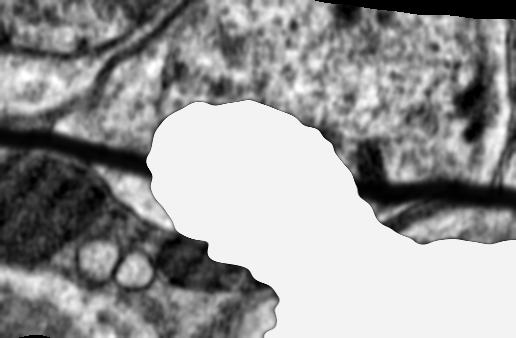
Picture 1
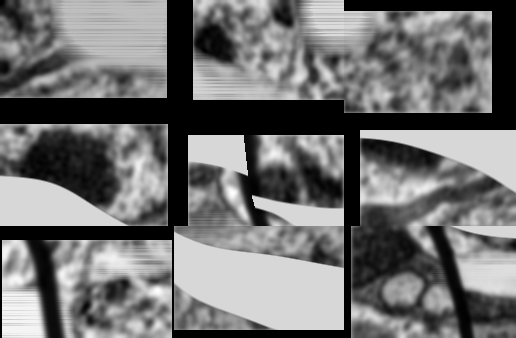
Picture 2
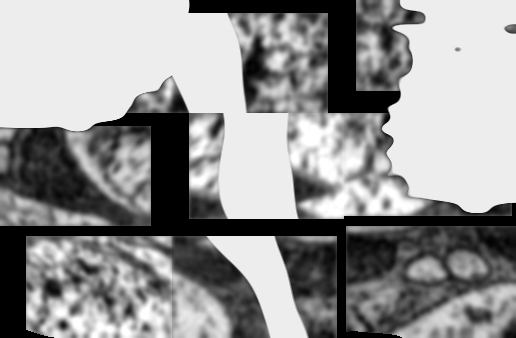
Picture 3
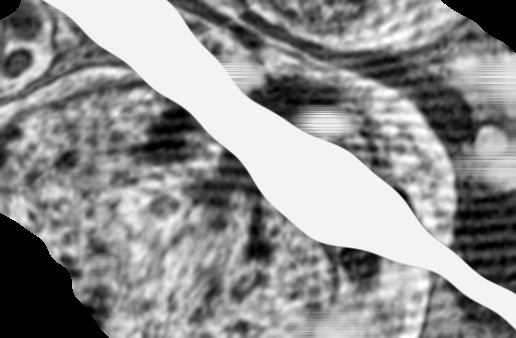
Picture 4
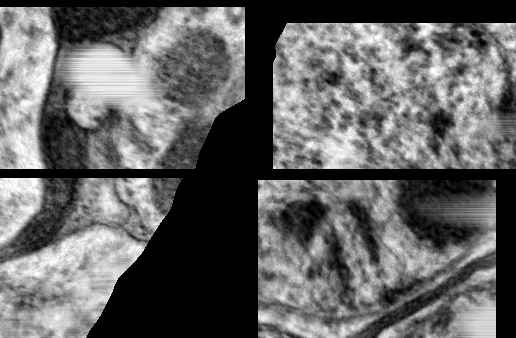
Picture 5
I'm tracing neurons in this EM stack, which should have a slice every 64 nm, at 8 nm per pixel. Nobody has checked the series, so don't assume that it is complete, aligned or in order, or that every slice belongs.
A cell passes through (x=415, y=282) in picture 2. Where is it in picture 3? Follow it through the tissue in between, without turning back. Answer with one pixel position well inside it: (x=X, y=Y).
(x=466, y=266)

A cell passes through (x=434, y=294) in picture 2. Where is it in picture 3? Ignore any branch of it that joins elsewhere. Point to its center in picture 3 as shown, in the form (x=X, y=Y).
(x=426, y=270)

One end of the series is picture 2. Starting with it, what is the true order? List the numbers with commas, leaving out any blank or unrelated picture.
2, 5, 4, 1, 3

